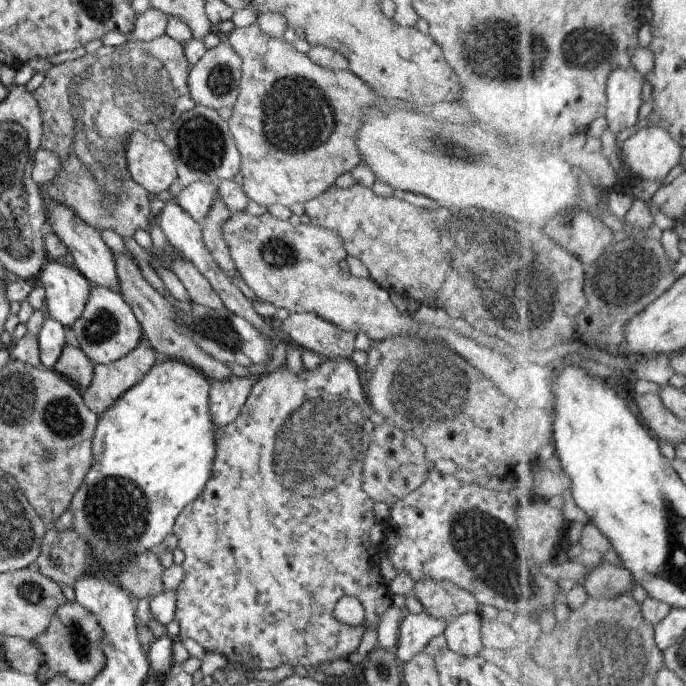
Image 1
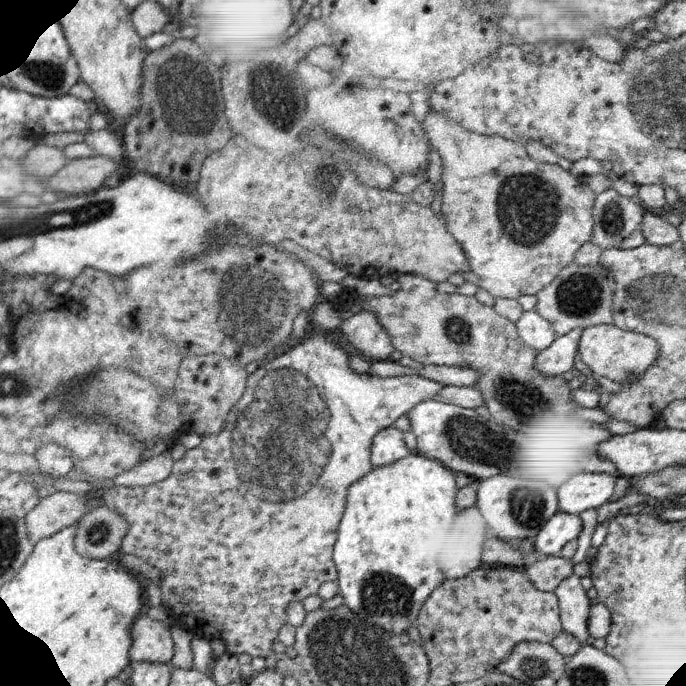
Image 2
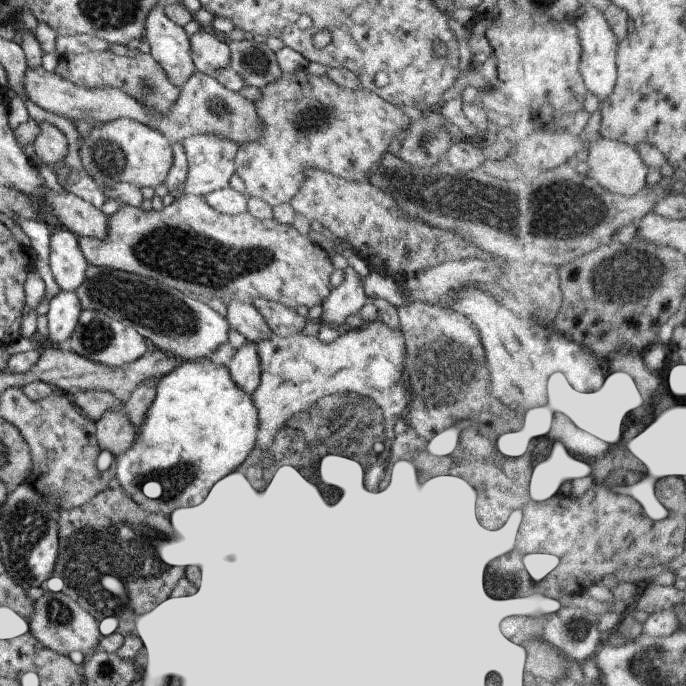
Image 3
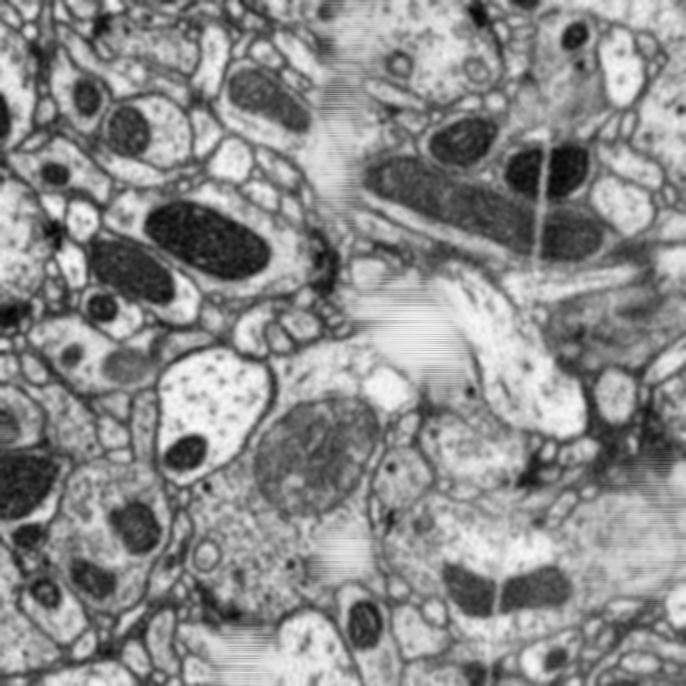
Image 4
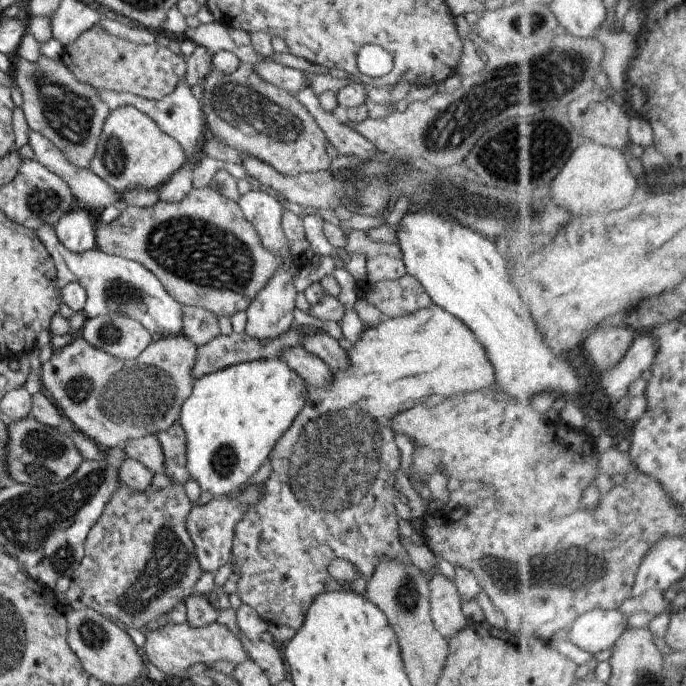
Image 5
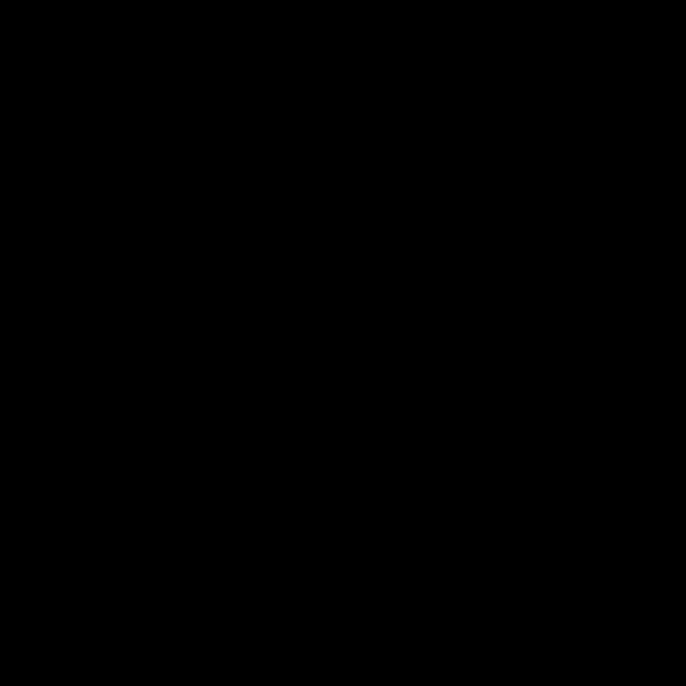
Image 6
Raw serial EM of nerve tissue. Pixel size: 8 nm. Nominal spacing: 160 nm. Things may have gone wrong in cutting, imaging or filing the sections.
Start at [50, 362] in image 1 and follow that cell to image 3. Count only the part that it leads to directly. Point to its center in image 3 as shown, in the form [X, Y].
[63, 310]

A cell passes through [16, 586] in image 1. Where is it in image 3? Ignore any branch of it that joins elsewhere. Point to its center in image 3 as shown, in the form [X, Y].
[58, 623]

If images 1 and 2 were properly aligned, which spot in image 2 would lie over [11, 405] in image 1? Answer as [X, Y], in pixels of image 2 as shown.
[537, 619]

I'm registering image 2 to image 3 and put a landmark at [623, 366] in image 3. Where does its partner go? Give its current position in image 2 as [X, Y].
[125, 164]

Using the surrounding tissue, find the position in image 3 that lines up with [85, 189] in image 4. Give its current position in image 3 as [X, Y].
[70, 218]

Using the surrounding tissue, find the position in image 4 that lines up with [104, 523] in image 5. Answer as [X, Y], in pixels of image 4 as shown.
[86, 496]

